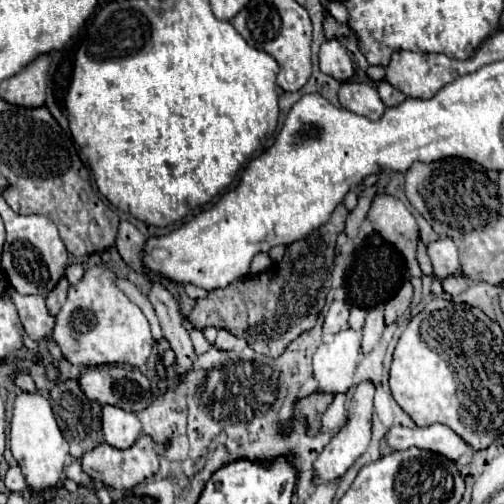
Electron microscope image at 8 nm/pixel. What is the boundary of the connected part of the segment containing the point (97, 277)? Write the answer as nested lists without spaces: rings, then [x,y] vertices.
[[[91,267],[83,279],[69,287],[69,295],[53,329],[53,341],[61,347],[65,359],[79,367],[97,367],[107,363],[127,363],[133,367],[145,365],[153,349],[149,321],[141,309],[131,303],[115,285],[115,275],[109,267]]]

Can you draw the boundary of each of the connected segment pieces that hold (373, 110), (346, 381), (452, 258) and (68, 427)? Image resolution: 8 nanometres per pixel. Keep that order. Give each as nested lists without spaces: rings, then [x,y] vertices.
[[[345,81],[339,87],[339,103],[343,109],[365,115],[369,119],[379,119],[385,105],[377,93],[377,87],[363,81]]]
[[[343,329],[339,331],[331,343],[323,343],[315,355],[313,355],[313,377],[317,381],[317,391],[319,393],[345,393],[353,387],[353,373],[357,367],[357,359],[359,359],[359,331],[353,329]]]
[[[437,239],[427,245],[429,259],[433,263],[433,273],[439,279],[445,279],[449,275],[459,273],[459,257],[457,257],[457,245],[453,239]]]
[[[67,379],[67,381],[57,381],[55,387],[49,391],[49,401],[55,413],[55,419],[59,423],[59,429],[63,437],[69,443],[69,455],[71,457],[83,457],[87,451],[95,449],[97,445],[103,443],[103,433],[101,433],[101,405],[97,401],[89,401],[77,379]]]

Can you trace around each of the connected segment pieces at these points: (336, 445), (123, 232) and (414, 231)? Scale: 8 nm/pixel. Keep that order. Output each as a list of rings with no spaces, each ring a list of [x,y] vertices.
[[[365,381],[357,387],[353,401],[351,401],[351,409],[349,409],[349,421],[347,425],[337,433],[337,437],[331,439],[331,443],[323,449],[323,453],[317,457],[317,461],[313,463],[313,483],[315,485],[323,485],[323,483],[331,483],[339,477],[343,477],[347,473],[347,469],[367,451],[369,439],[371,439],[371,413],[373,413],[373,395],[375,395],[375,387],[373,383]]]
[[[121,221],[119,223],[119,231],[117,231],[117,251],[121,253],[121,257],[125,259],[125,263],[141,273],[141,275],[147,275],[147,271],[143,269],[141,265],[141,251],[143,251],[143,243],[145,243],[145,237],[141,235],[141,231],[131,225],[129,221]]]
[[[377,193],[367,219],[371,221],[377,233],[381,233],[389,243],[393,243],[403,253],[403,257],[407,259],[409,273],[421,277],[423,273],[419,271],[417,265],[419,227],[415,217],[403,205],[403,201],[385,193]]]

